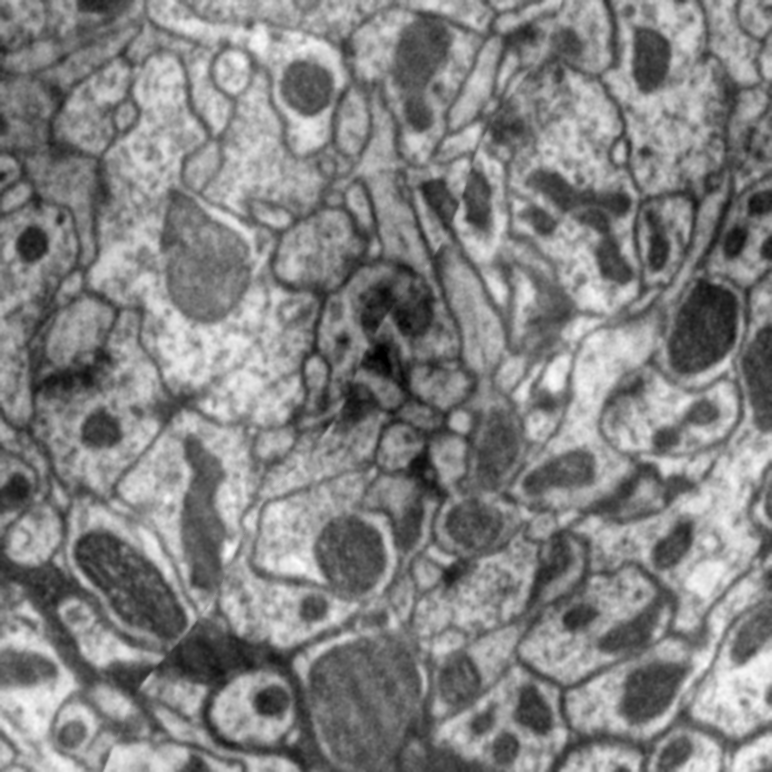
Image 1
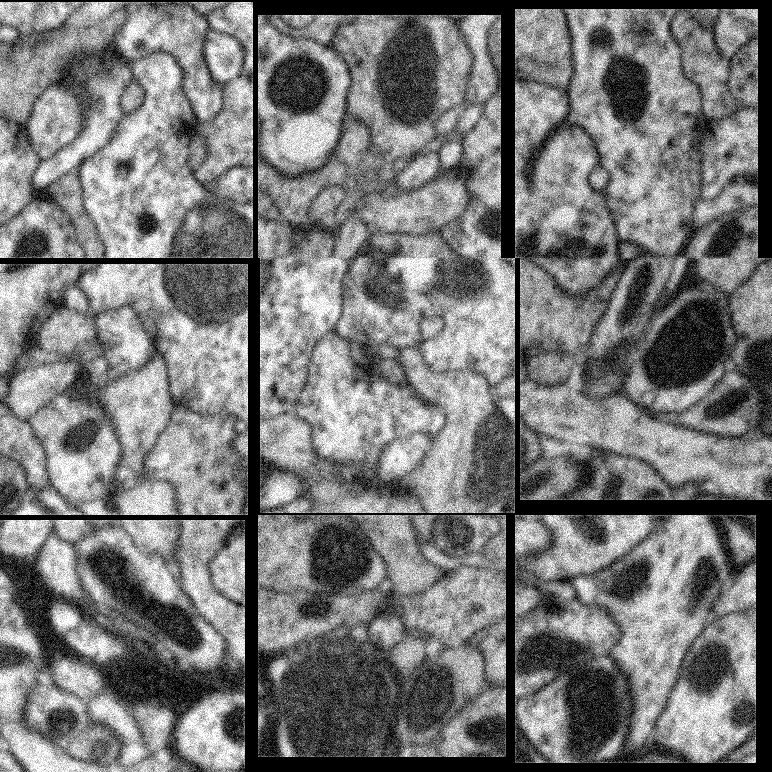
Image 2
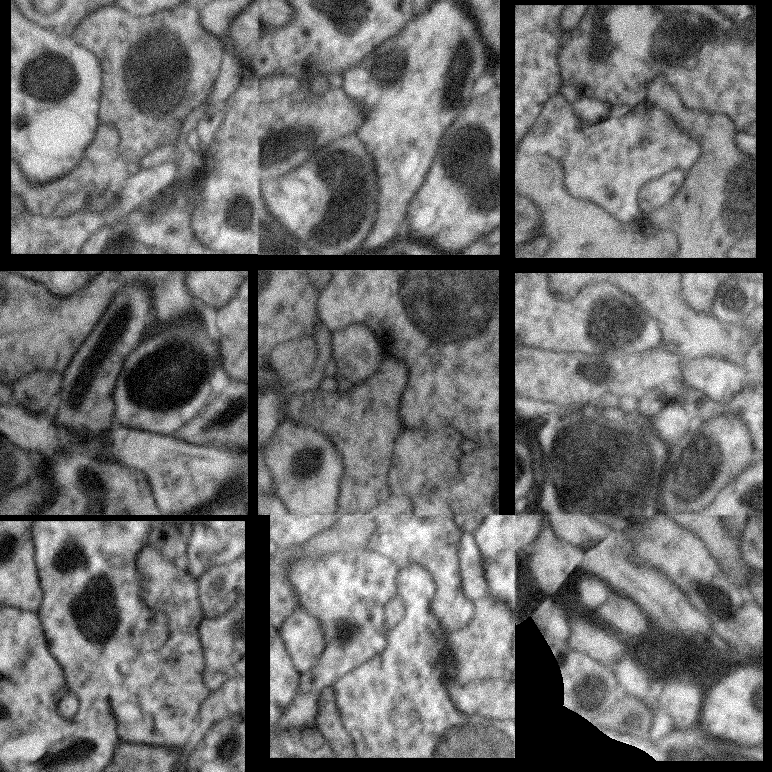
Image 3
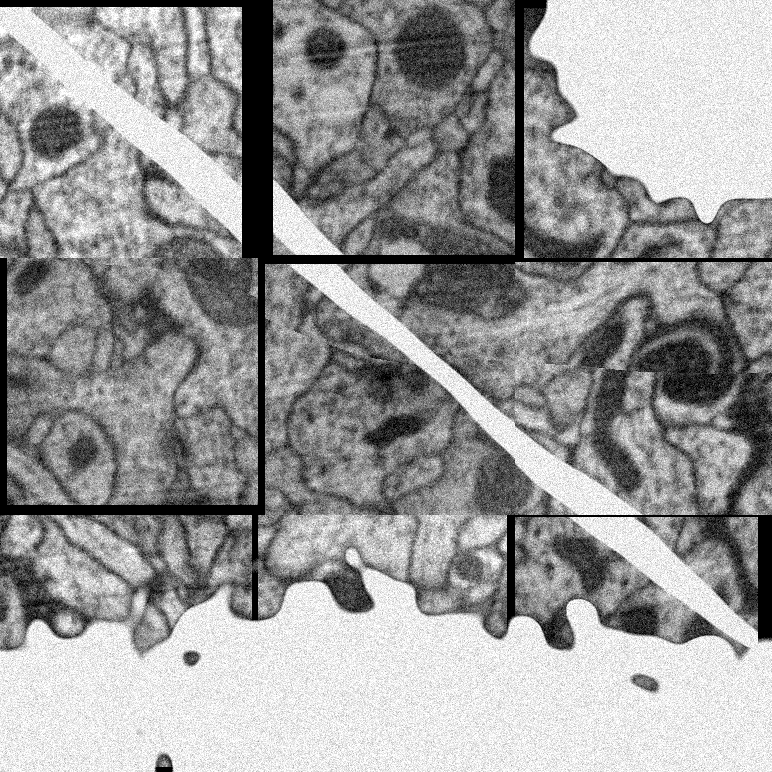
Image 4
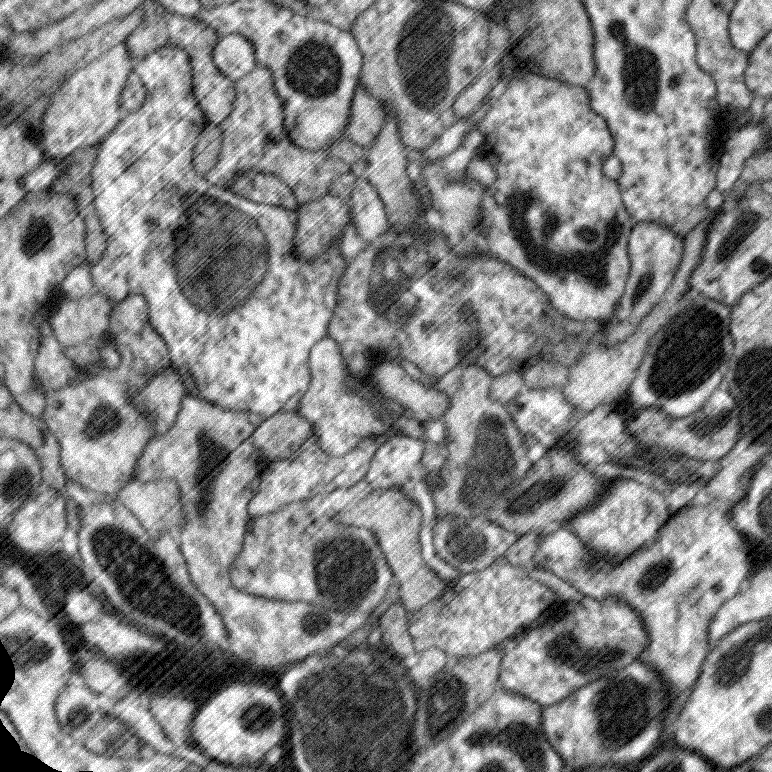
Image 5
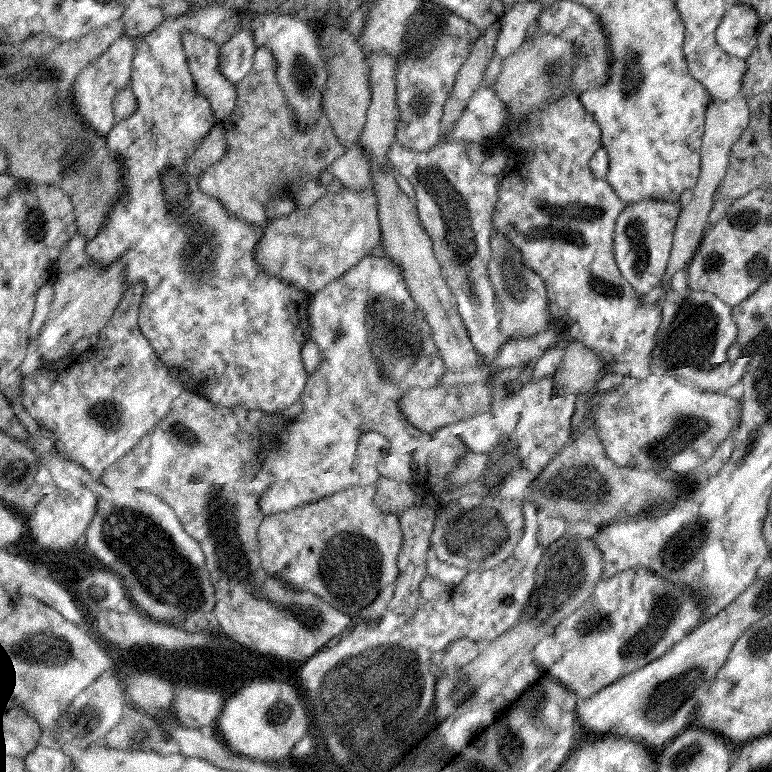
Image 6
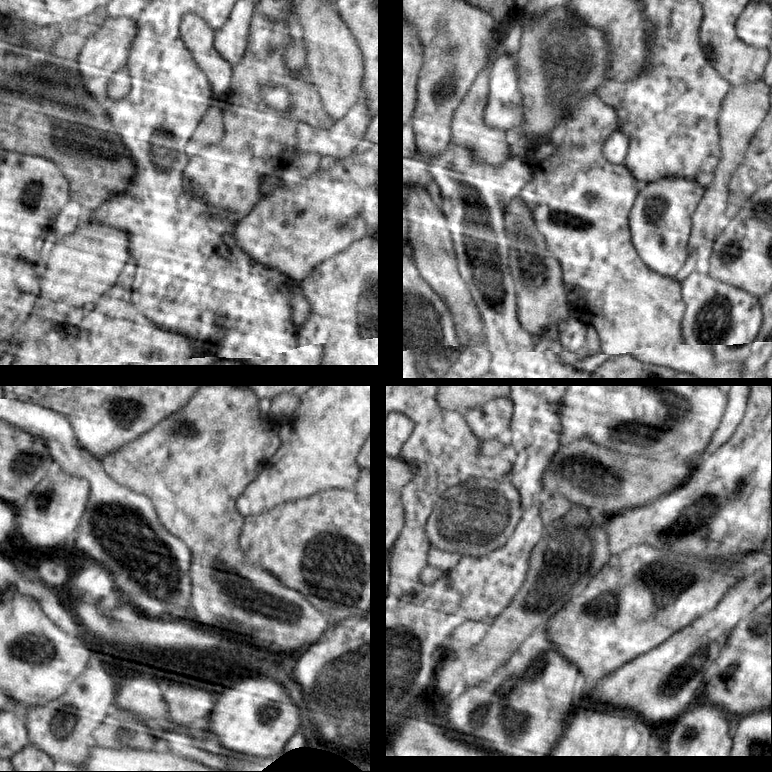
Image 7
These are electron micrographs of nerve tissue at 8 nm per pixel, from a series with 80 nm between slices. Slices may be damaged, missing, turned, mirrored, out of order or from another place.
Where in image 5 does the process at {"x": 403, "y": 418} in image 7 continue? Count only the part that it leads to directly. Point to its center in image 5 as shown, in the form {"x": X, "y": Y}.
{"x": 400, "y": 459}

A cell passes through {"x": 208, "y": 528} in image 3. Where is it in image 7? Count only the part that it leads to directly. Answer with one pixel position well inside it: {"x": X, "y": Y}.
{"x": 757, "y": 26}

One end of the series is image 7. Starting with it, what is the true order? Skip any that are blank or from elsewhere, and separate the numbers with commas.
7, 6, 1, 5, 2, 3, 4

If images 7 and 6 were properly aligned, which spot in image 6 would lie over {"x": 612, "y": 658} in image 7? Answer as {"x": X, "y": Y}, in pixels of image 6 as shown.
{"x": 614, "y": 673}

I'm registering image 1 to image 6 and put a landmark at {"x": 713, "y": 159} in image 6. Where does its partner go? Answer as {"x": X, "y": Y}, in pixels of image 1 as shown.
{"x": 735, "y": 142}

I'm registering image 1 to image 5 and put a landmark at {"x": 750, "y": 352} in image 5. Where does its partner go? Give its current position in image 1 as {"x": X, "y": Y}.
{"x": 759, "y": 337}

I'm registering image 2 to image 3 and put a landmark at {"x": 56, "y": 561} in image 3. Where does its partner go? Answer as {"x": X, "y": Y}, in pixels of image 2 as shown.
{"x": 585, "y": 36}

